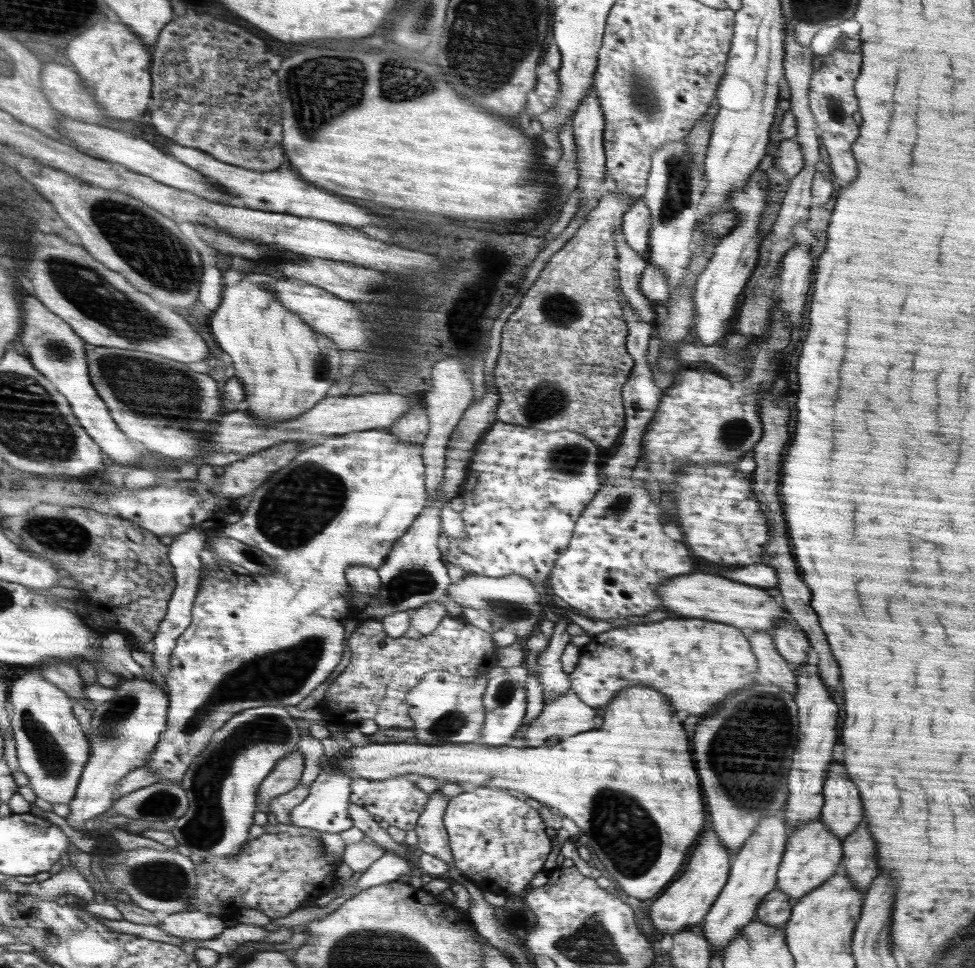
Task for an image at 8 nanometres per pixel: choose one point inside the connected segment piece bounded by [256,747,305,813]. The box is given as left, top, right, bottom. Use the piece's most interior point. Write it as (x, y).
(287, 773)

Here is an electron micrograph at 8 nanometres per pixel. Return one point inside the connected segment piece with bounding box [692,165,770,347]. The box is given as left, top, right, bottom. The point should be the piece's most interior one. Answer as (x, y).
(735, 257)

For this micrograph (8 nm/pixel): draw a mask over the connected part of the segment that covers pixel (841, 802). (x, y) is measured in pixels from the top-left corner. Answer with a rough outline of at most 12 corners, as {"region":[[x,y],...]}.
{"region":[[828,772],[821,822],[844,840],[862,822],[856,786]]}

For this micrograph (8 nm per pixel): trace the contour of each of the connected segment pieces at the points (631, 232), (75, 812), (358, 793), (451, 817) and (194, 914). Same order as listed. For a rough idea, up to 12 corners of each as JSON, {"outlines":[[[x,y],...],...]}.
{"outlines":[[[642,200],[623,215],[621,232],[642,258],[649,250],[650,212]],[[134,678],[96,708],[90,752],[66,820],[114,804],[116,784],[144,768],[166,730],[169,702]],[[417,774],[356,777],[349,802],[412,830],[430,794]],[[497,787],[450,798],[456,869],[524,892],[552,849],[539,812]],[[196,909],[169,914],[158,927],[184,940],[210,940],[227,925]]]}

